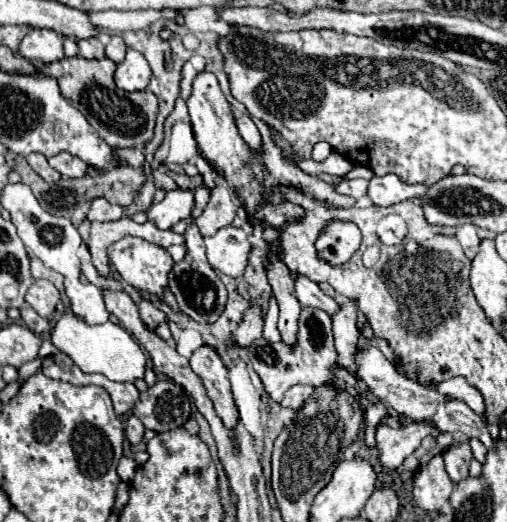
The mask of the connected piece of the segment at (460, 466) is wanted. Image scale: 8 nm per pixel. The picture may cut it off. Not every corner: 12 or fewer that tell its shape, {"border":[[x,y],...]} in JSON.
{"border":[[468,441],[452,445],[446,471],[454,483],[468,477],[472,451]]}

